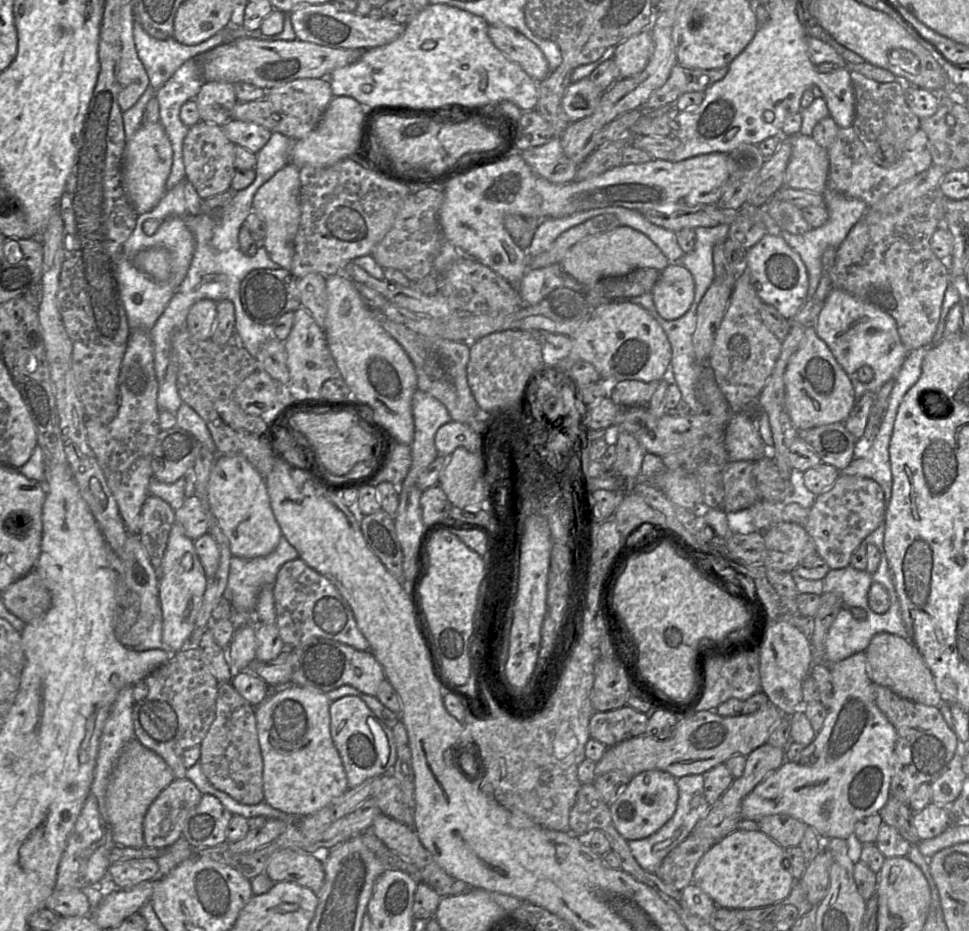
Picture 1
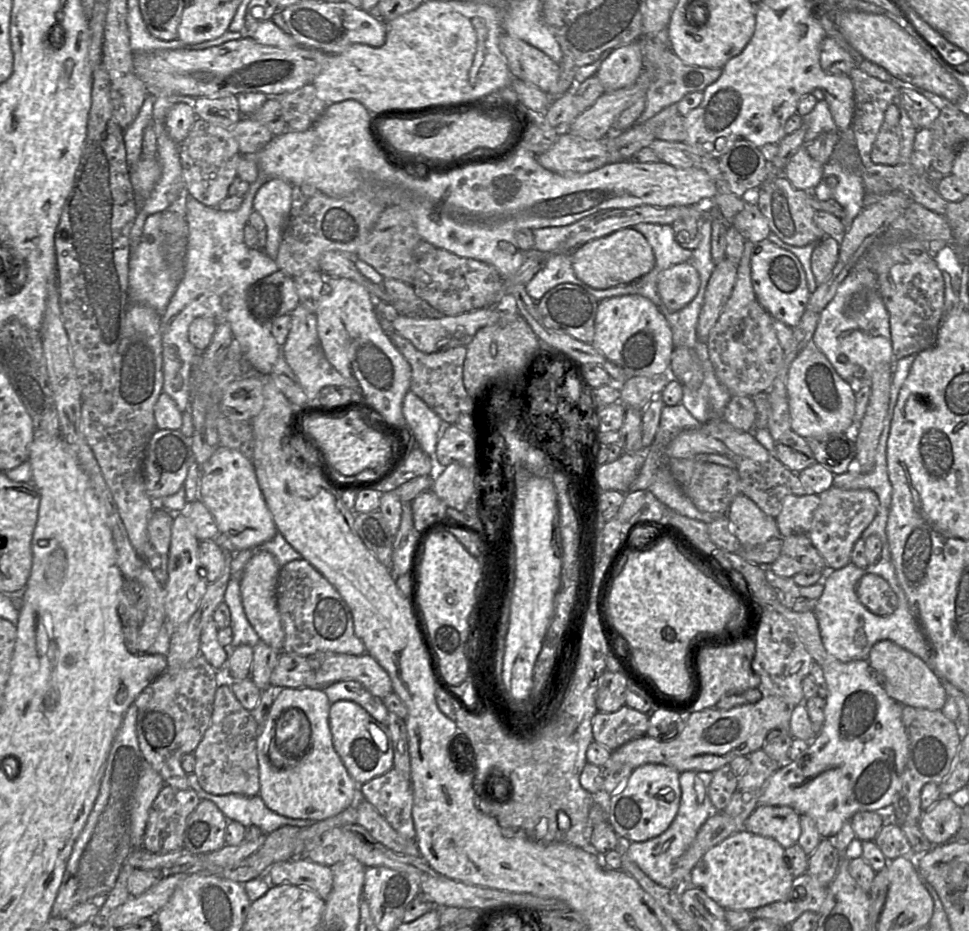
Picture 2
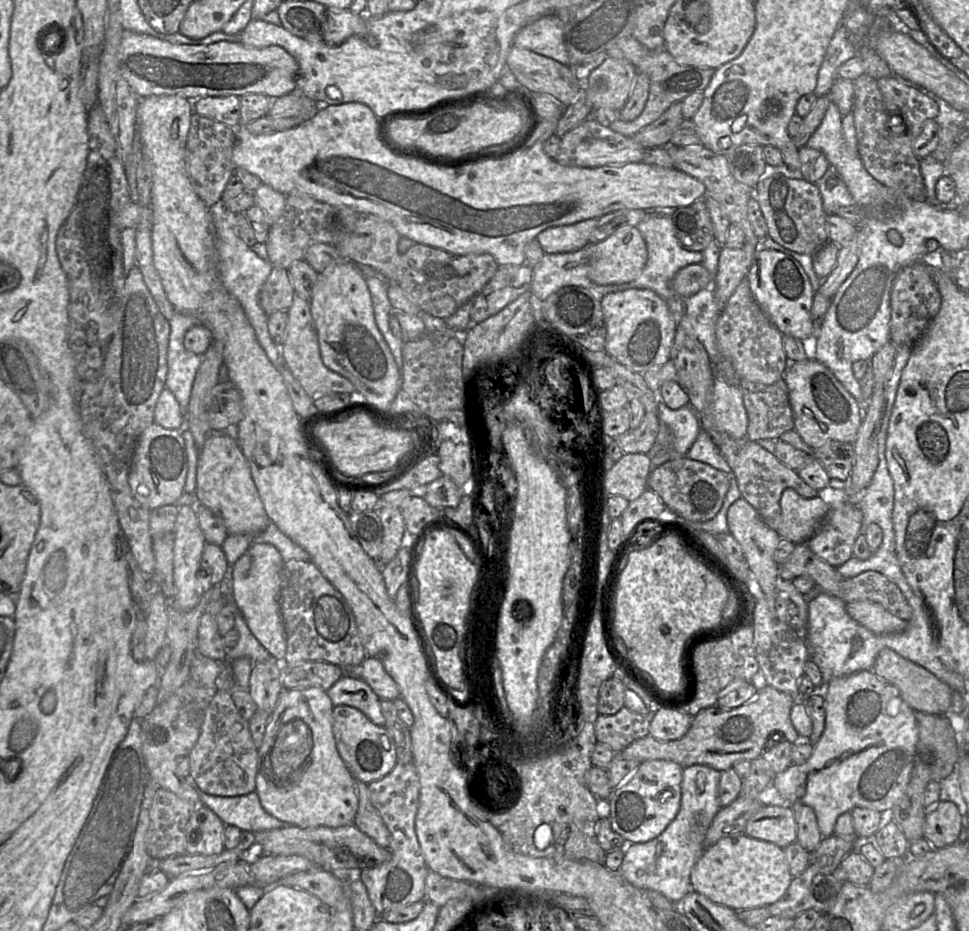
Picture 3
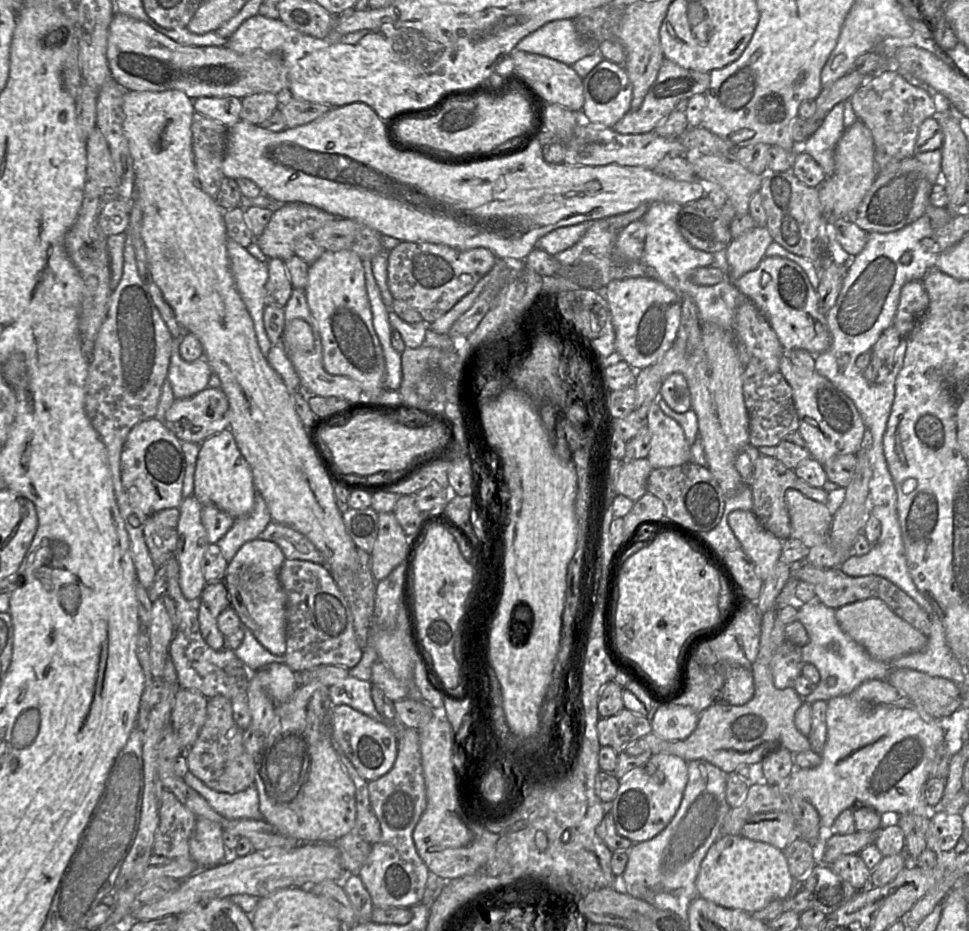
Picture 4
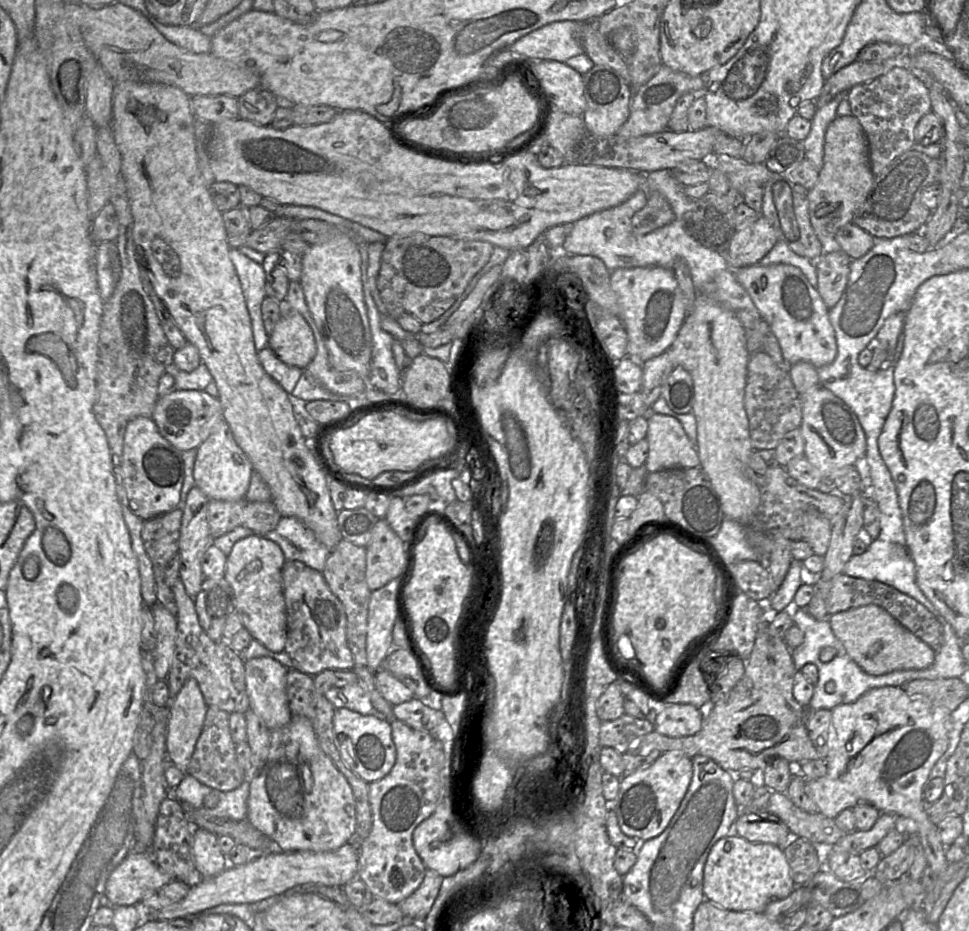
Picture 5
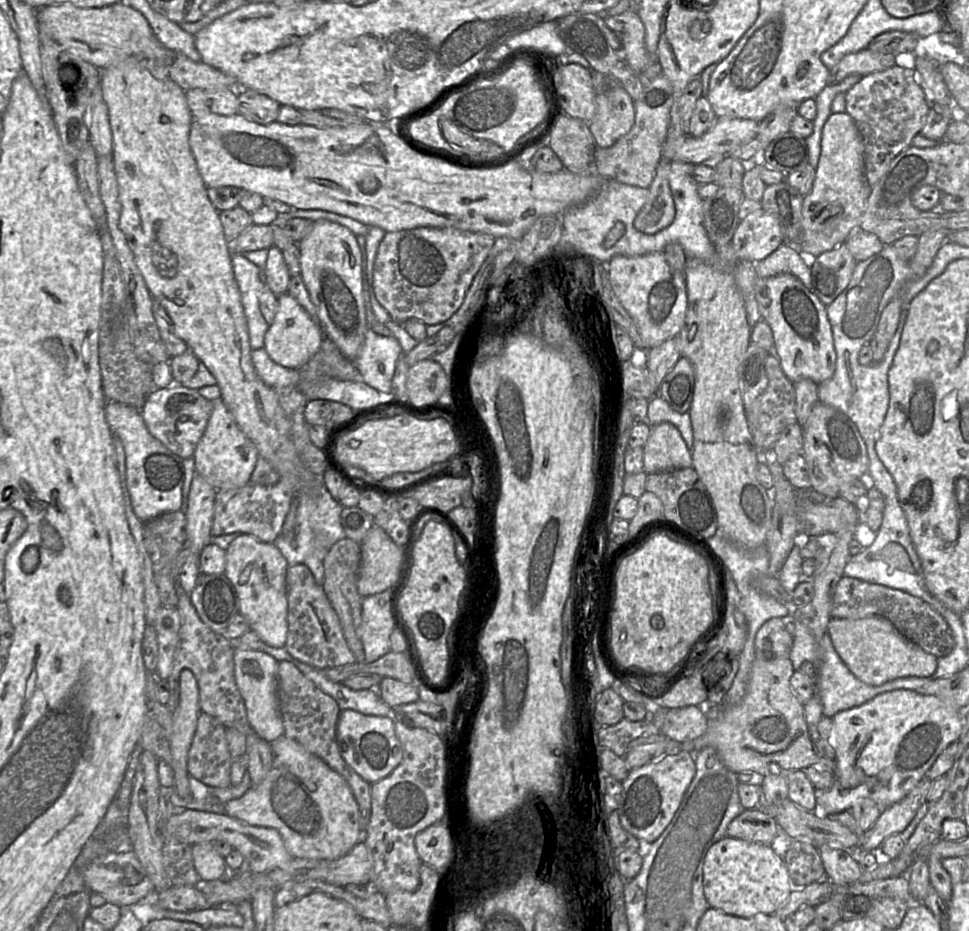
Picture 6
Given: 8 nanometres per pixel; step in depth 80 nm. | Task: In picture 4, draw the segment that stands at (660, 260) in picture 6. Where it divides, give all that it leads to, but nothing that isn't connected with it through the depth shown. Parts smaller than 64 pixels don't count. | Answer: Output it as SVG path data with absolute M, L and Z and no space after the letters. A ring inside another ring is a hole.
M648 277L614 279L603 288L615 331L615 350L633 369L657 363L671 348L681 320L681 297L662 282Z

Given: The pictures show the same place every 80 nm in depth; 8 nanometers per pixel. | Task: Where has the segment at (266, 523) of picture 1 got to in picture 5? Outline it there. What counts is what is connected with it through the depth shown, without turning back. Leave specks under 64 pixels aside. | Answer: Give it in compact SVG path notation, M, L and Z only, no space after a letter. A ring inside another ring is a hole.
M222 419L208 438L196 449L194 483L210 500L238 501L245 498L253 467L233 438L227 422Z

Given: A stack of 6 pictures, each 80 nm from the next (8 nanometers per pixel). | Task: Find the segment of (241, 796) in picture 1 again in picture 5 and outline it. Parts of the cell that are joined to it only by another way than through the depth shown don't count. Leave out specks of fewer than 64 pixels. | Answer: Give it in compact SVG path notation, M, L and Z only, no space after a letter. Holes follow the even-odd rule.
M216 706L208 707L202 732L187 767L187 774L200 783L223 792L238 788L245 779L244 772L236 759L236 745L230 734L229 715Z

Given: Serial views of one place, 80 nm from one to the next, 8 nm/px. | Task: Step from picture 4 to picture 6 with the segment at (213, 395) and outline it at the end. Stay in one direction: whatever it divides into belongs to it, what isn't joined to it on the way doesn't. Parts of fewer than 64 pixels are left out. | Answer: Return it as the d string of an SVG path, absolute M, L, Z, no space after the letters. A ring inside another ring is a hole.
M175 384L155 388L148 396L140 414L149 433L181 459L192 457L211 416L213 402L202 397L197 390Z

